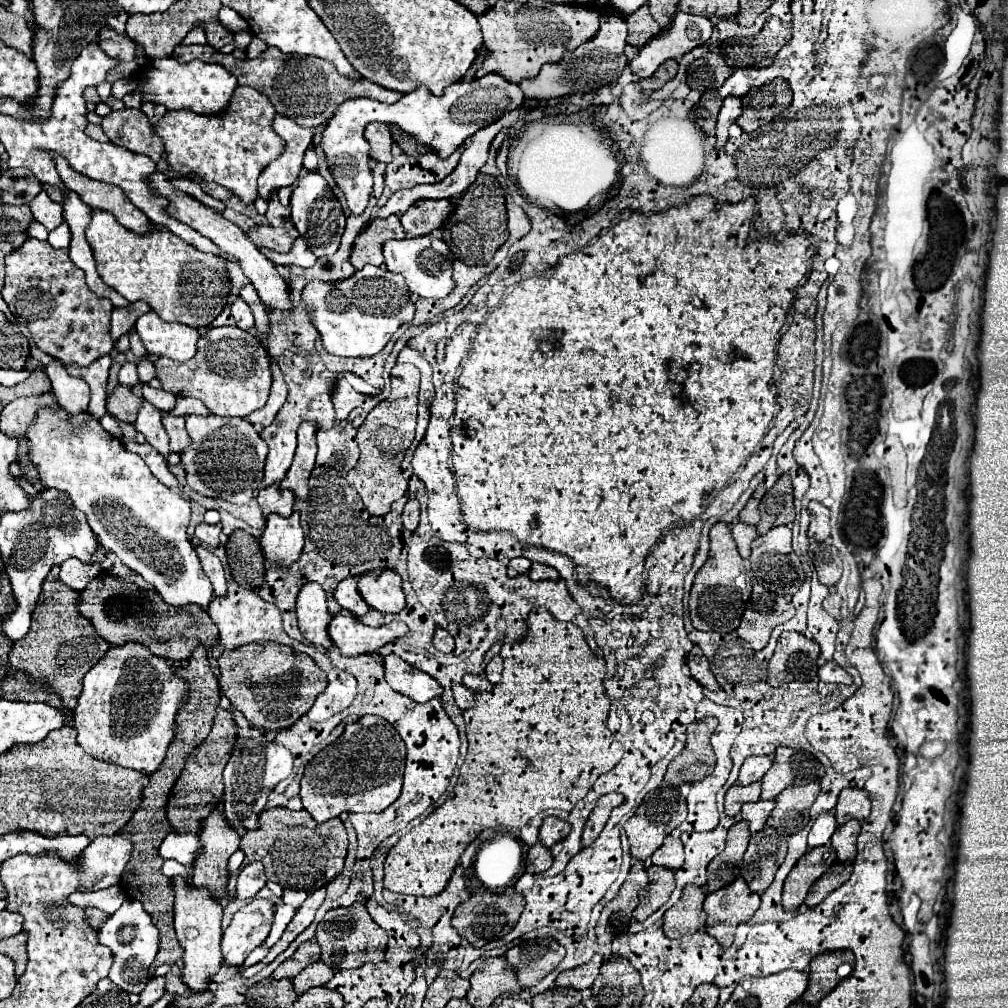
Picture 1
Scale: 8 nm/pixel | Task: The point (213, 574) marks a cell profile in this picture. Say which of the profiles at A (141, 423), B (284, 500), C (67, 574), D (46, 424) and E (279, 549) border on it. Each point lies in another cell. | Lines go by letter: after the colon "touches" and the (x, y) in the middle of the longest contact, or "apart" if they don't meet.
A: apart
B: apart
C: apart
D: touches (203, 571)
E: apart

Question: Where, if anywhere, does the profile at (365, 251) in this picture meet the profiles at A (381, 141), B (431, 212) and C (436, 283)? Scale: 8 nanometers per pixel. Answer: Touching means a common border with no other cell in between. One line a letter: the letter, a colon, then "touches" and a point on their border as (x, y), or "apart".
A: apart
B: touches (403, 227)
C: touches (385, 243)

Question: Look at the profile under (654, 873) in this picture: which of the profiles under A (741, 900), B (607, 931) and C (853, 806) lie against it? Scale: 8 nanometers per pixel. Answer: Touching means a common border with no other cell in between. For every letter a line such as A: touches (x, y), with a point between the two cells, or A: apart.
A: apart
B: touches (638, 894)
C: apart

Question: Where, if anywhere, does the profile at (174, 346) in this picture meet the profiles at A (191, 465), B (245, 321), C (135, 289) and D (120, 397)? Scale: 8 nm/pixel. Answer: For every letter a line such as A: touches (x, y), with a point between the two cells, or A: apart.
A: apart
B: apart
C: touches (175, 321)
D: apart

